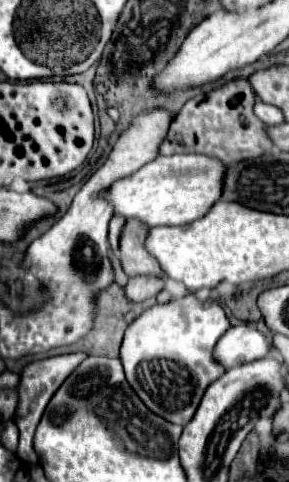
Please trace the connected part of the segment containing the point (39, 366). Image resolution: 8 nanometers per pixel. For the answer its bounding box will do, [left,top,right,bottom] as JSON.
[16,352,86,466]

